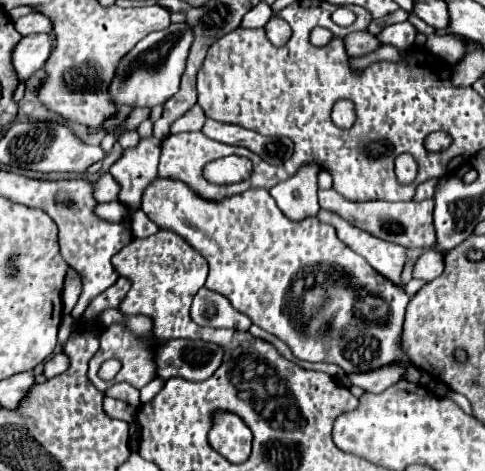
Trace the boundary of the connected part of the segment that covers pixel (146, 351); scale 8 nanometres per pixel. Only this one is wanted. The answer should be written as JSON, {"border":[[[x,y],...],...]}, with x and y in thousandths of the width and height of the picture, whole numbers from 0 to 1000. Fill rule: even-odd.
{"border":[[[227,690],[227,694],[219,694],[219,703],[214,703],[210,715],[206,715],[206,741],[202,741],[198,754],[186,762],[181,805],[190,809],[190,817],[194,817],[202,830],[210,830],[210,834],[237,811],[268,813],[268,817],[280,822],[280,826],[293,826],[293,822],[297,822],[309,805],[318,805],[318,800],[322,800],[322,775],[318,775],[318,758],[313,758],[313,745],[309,745],[305,728],[301,728],[301,724],[285,724],[285,720],[276,720],[256,694],[252,694],[252,703],[247,703],[247,690]],[[231,758],[243,762],[243,766],[252,771],[252,783],[243,788],[243,796],[235,800],[235,807],[210,807],[202,800],[202,779],[206,779],[219,762],[231,762]]]}

